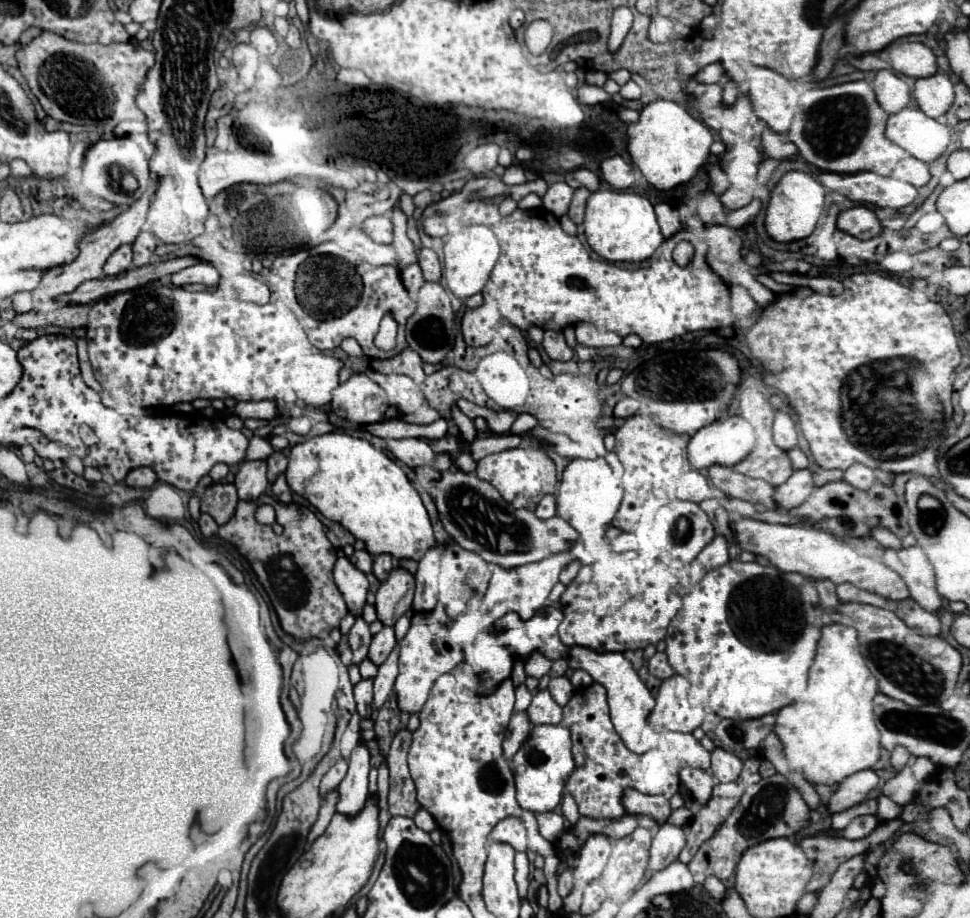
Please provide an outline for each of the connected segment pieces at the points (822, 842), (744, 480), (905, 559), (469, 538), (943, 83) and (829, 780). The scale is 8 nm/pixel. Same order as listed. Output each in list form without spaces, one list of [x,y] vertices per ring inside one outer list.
[[[898,820],[882,822],[868,838],[862,840],[846,840],[844,836],[830,836],[830,834],[802,838],[798,846],[802,848],[806,858],[814,862],[814,876],[806,886],[806,892],[822,890],[842,862],[846,862],[856,854],[862,854],[864,850],[872,850],[880,842],[888,840],[898,830],[898,826],[900,826]]]
[[[710,466],[708,468],[710,480],[712,484],[722,490],[726,496],[730,498],[740,498],[752,504],[764,504],[768,510],[776,510],[776,506],[772,506],[772,490],[774,486],[768,486],[768,482],[764,480],[756,480],[744,474],[734,472],[728,466]]]
[[[910,546],[900,550],[886,548],[882,560],[886,566],[890,566],[894,572],[898,572],[904,578],[910,590],[910,598],[914,598],[924,610],[938,612],[942,608],[942,598],[936,592],[932,566],[924,550],[920,550],[920,546]]]
[[[438,454],[434,466],[442,474],[438,482],[426,480],[420,470],[416,470],[416,480],[434,498],[440,520],[452,540],[464,550],[480,554],[486,562],[498,564],[502,568],[516,568],[560,552],[568,552],[580,540],[580,534],[564,518],[554,516],[540,520],[530,510],[512,508],[508,502],[504,502],[504,498],[500,498],[494,486],[488,486],[488,482],[476,478],[474,472],[450,472],[452,458],[448,454]]]
[[[946,74],[920,78],[914,86],[914,98],[926,116],[940,118],[954,102],[954,84]]]
[[[828,624],[822,628],[816,656],[808,672],[808,686],[802,702],[792,702],[778,712],[774,734],[784,746],[786,760],[794,772],[800,772],[812,784],[838,784],[846,776],[872,768],[880,758],[880,732],[874,726],[872,698],[878,694],[876,678],[870,674],[852,626]]]

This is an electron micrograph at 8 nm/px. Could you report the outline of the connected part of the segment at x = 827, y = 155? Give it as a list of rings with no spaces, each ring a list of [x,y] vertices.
[[[846,82],[808,90],[800,98],[800,108],[788,130],[788,140],[798,148],[798,154],[820,172],[858,174],[868,170],[880,176],[890,176],[908,152],[886,138],[886,120],[888,114],[876,102],[874,90],[868,82]]]

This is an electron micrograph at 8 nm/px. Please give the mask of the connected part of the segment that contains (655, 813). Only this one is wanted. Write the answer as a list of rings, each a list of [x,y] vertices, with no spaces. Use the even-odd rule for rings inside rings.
[[[634,788],[624,790],[622,794],[622,806],[626,808],[628,814],[636,814],[636,816],[652,816],[654,820],[658,820],[660,824],[666,822],[666,818],[670,816],[670,804],[664,796],[650,796],[650,794],[642,794]]]

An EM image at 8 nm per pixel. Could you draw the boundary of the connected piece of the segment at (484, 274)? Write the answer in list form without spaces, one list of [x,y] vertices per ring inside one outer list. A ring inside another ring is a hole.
[[[474,224],[452,234],[444,244],[444,268],[442,268],[442,276],[446,278],[450,292],[462,300],[480,292],[498,260],[498,254],[500,254],[498,240],[488,226]]]

